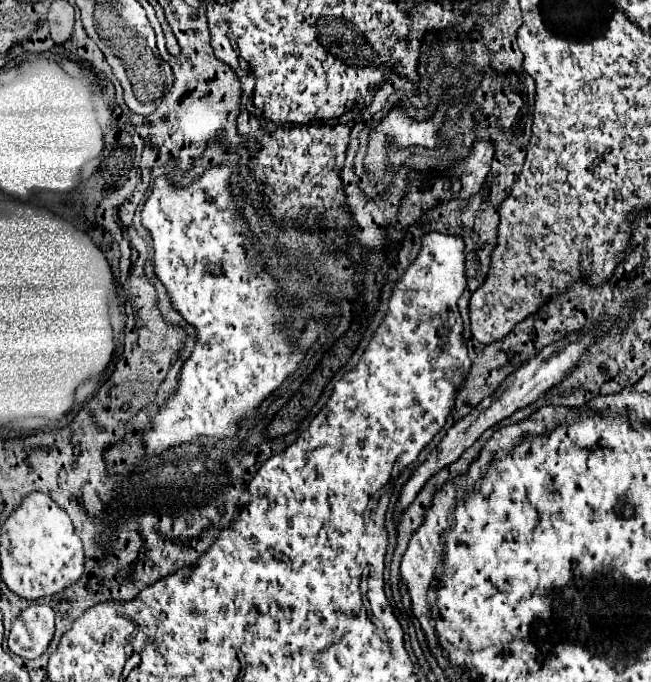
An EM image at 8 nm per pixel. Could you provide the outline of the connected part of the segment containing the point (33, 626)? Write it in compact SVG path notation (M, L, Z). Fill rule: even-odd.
M30 603L14 621L8 647L24 659L40 657L54 635L54 611L46 603Z

